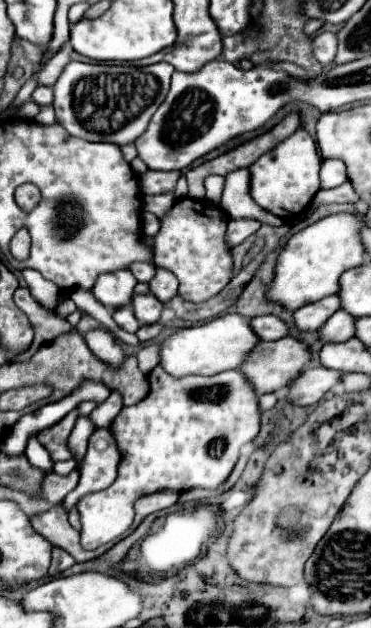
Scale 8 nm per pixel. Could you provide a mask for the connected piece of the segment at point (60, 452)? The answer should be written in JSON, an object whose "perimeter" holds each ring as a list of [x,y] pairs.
{"perimeter":[[[73,409],[61,423],[57,423],[37,435],[37,439],[49,451],[53,461],[73,459],[73,453],[67,447],[67,439],[69,439],[69,433],[71,433],[77,417],[79,417],[79,411]]]}

